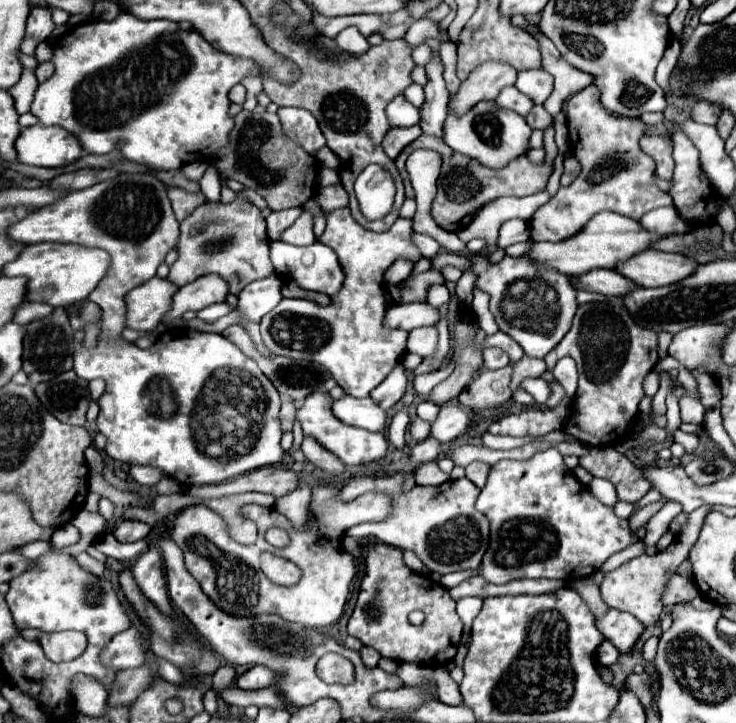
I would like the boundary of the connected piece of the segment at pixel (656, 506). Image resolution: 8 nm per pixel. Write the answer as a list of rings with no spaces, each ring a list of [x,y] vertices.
[[[660,499],[658,503],[652,503],[652,505],[648,505],[648,507],[644,507],[642,511],[638,511],[632,519],[630,519],[630,528],[633,533],[636,533],[637,529],[640,529],[656,511],[660,511],[660,507],[666,503],[666,499]]]

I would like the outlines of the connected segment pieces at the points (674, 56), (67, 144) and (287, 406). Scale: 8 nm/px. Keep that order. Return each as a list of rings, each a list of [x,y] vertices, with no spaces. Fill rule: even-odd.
[[[674,39],[672,45],[666,49],[666,53],[664,53],[664,57],[662,57],[662,61],[660,61],[658,69],[656,69],[656,83],[664,91],[670,89],[670,73],[672,73],[676,61],[678,61],[678,55],[680,55],[680,41]]]
[[[34,125],[22,129],[16,139],[16,159],[24,165],[62,167],[82,155],[80,141],[62,127]]]
[[[294,401],[282,403],[282,411],[280,411],[282,431],[292,431],[292,425],[294,425],[294,417],[296,417],[296,405],[294,405]]]

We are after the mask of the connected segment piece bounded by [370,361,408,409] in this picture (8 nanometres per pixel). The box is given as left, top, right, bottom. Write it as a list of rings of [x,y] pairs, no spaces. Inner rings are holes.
[[[398,361],[398,365],[392,369],[392,373],[376,387],[372,389],[370,397],[382,407],[382,409],[390,409],[396,401],[400,401],[400,397],[404,395],[406,391],[406,385],[408,385],[408,371],[404,367],[402,361]]]

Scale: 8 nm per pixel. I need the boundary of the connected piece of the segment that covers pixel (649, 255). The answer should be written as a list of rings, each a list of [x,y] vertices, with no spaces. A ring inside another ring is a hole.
[[[648,249],[630,257],[624,263],[618,263],[616,271],[642,287],[664,287],[682,281],[686,275],[692,275],[696,267],[696,259],[682,253]]]

